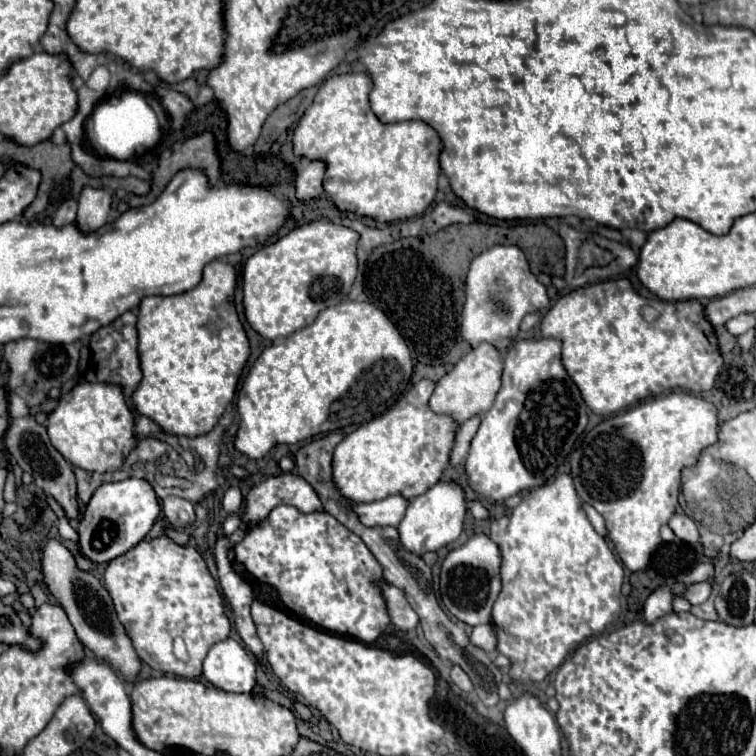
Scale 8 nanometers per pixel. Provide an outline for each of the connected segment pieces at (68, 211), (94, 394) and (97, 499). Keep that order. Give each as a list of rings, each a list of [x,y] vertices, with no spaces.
[[[74,199],[62,203],[52,219],[52,225],[54,227],[66,227],[66,225],[72,225],[74,219],[76,219],[76,209],[78,209],[78,203]]]
[[[78,383],[70,393],[60,397],[46,423],[52,445],[66,461],[80,469],[98,473],[120,469],[136,443],[132,427],[134,415],[124,401],[122,389],[106,383]]]
[[[128,477],[116,483],[102,483],[94,491],[80,521],[78,535],[82,555],[96,563],[108,563],[116,559],[118,555],[130,551],[136,543],[140,543],[148,535],[158,513],[160,513],[158,497],[146,479]]]

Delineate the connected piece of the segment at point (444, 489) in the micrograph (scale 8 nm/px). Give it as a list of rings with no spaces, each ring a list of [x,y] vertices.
[[[436,483],[432,489],[418,495],[408,505],[404,519],[398,525],[400,543],[408,553],[418,557],[422,557],[428,551],[438,551],[460,537],[464,517],[466,517],[464,491],[454,483]]]

